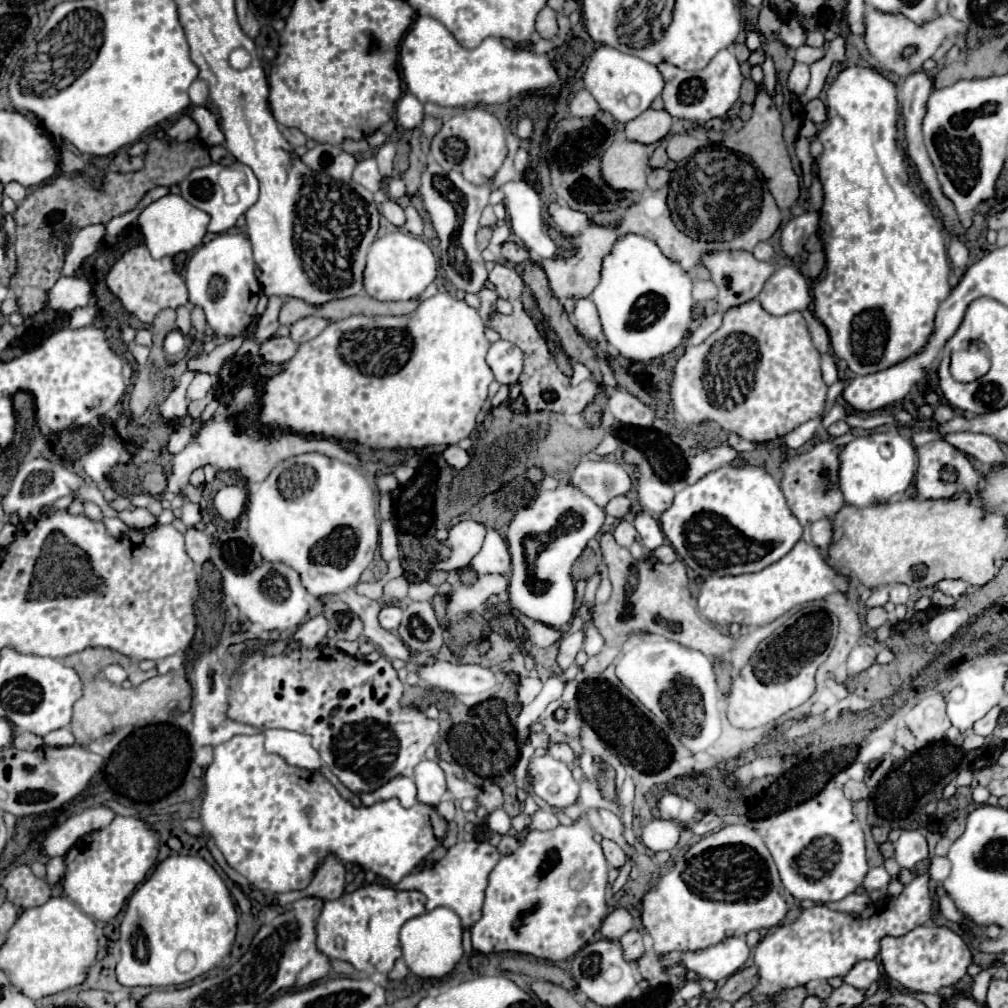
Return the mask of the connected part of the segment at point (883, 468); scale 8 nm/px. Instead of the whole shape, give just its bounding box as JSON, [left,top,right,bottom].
[837,432,915,508]

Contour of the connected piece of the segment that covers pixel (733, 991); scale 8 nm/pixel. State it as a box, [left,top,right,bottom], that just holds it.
[721,966,757,1002]

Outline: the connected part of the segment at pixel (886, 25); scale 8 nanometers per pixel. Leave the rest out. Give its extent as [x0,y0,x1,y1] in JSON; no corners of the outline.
[863,10,947,78]

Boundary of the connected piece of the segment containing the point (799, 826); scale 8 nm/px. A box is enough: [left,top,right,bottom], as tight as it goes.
[765,788,869,902]

